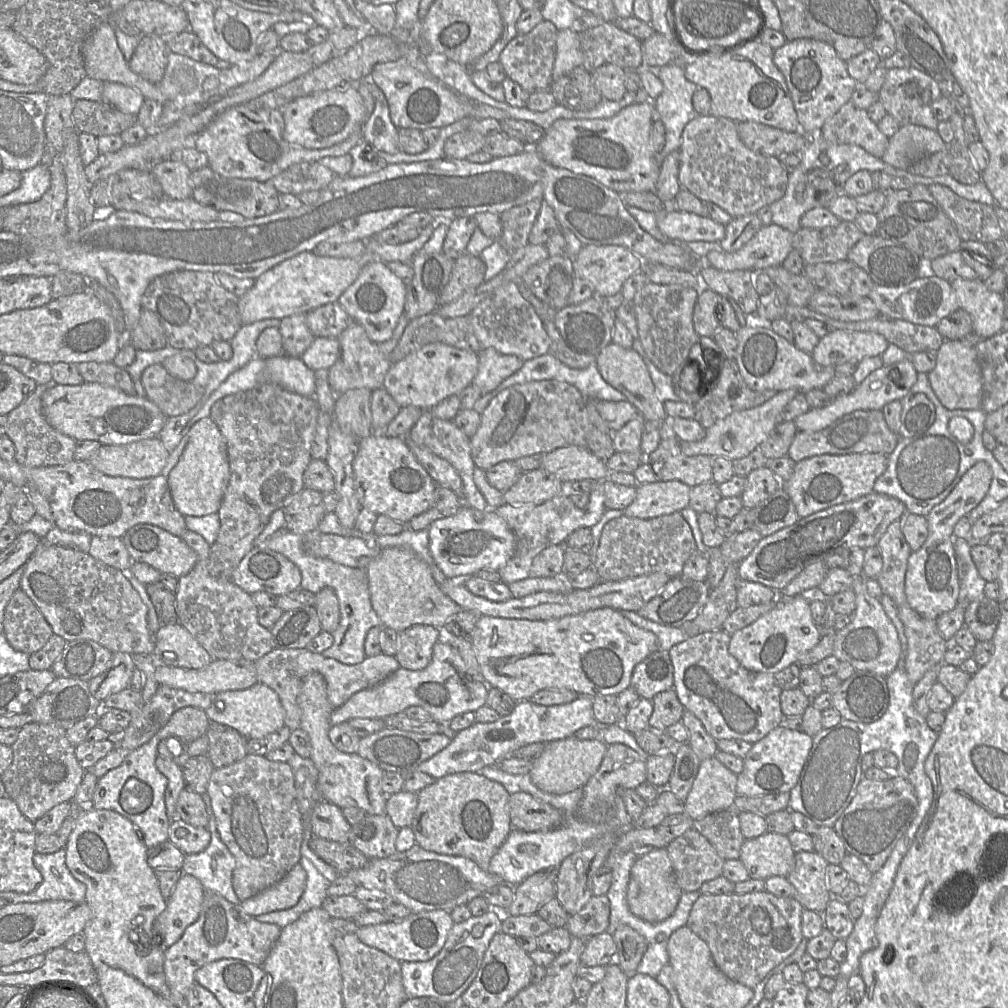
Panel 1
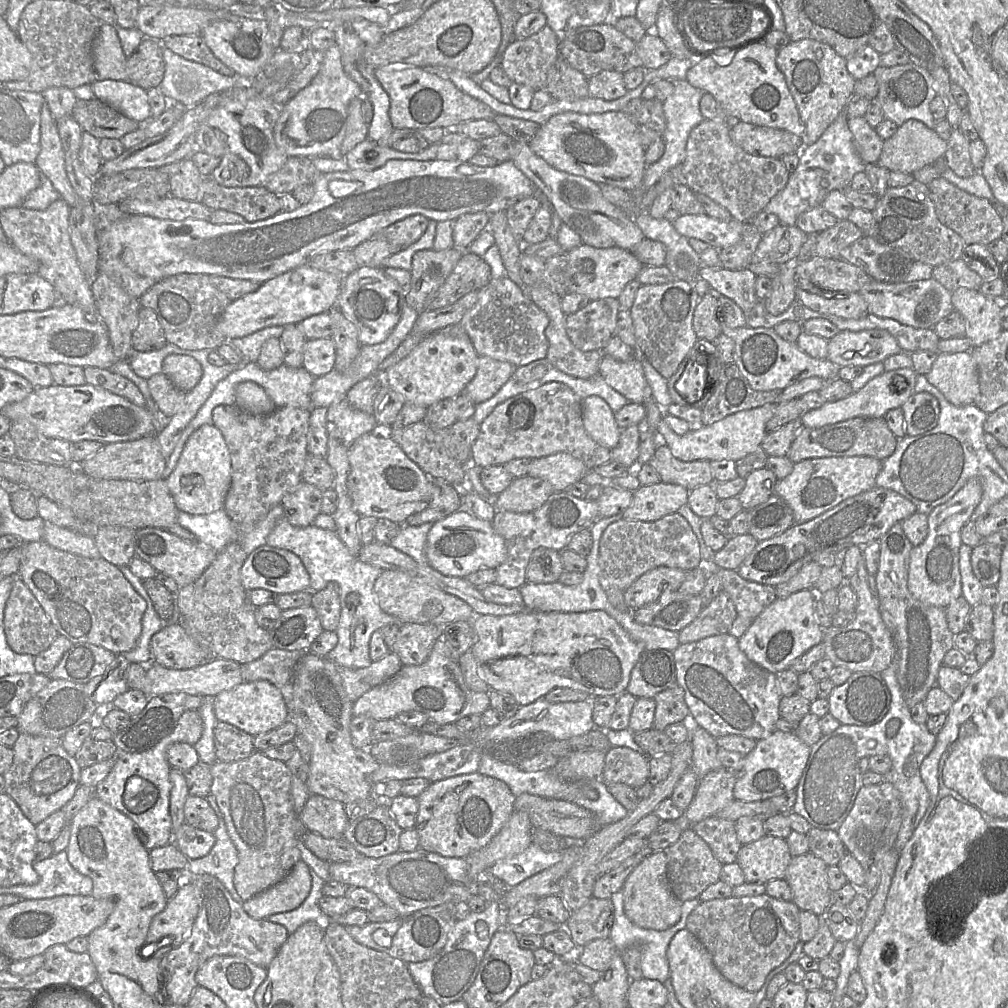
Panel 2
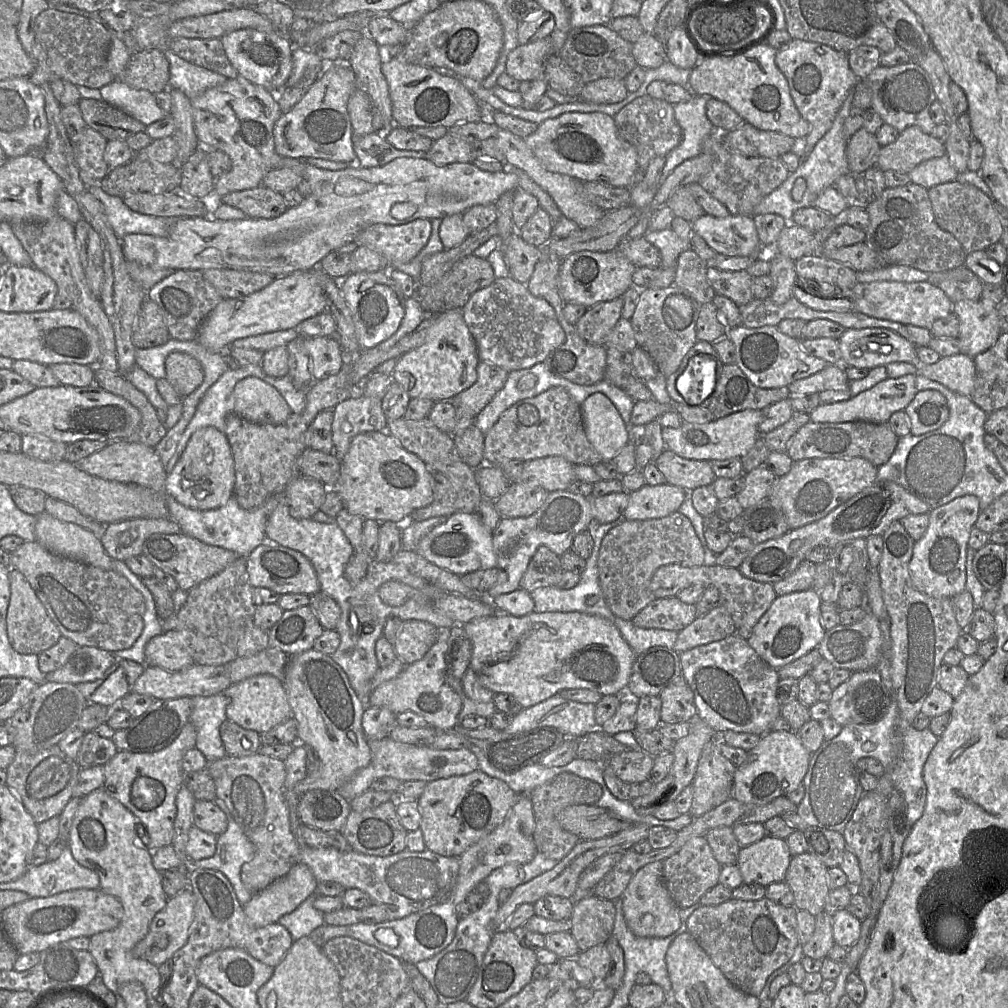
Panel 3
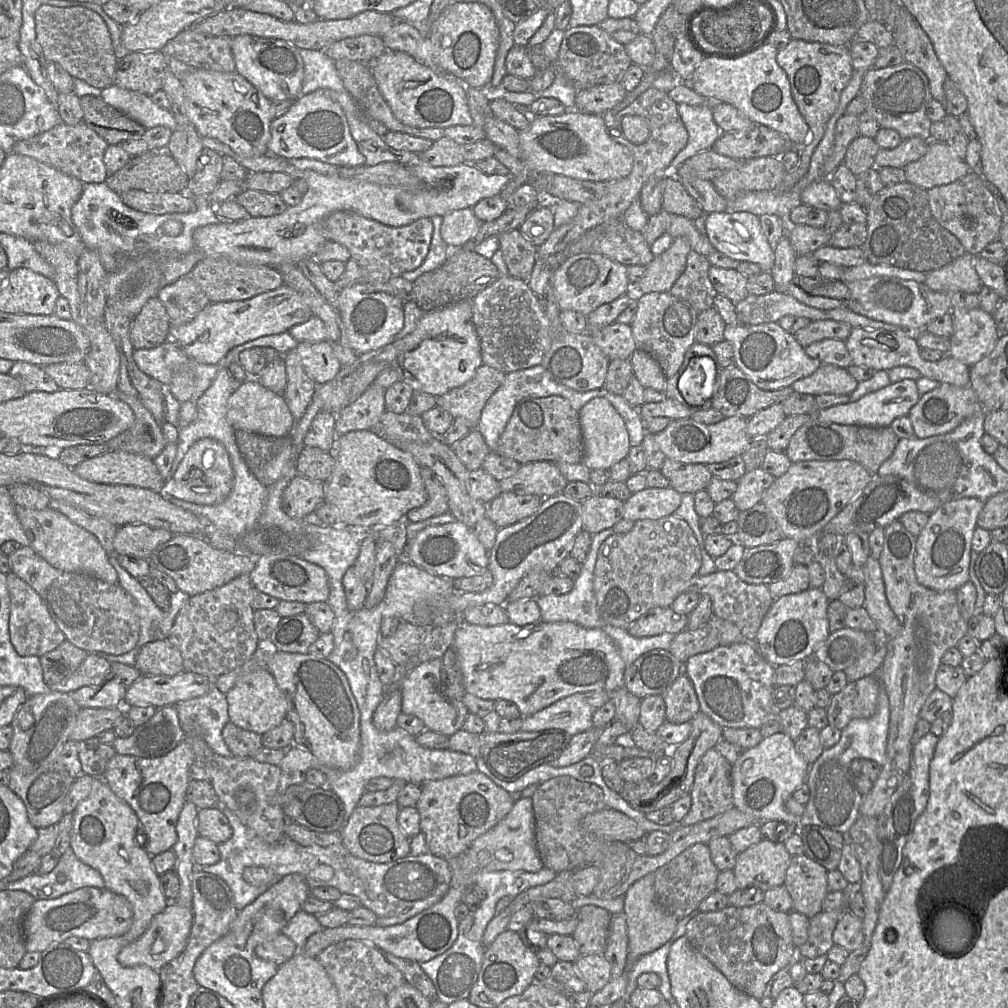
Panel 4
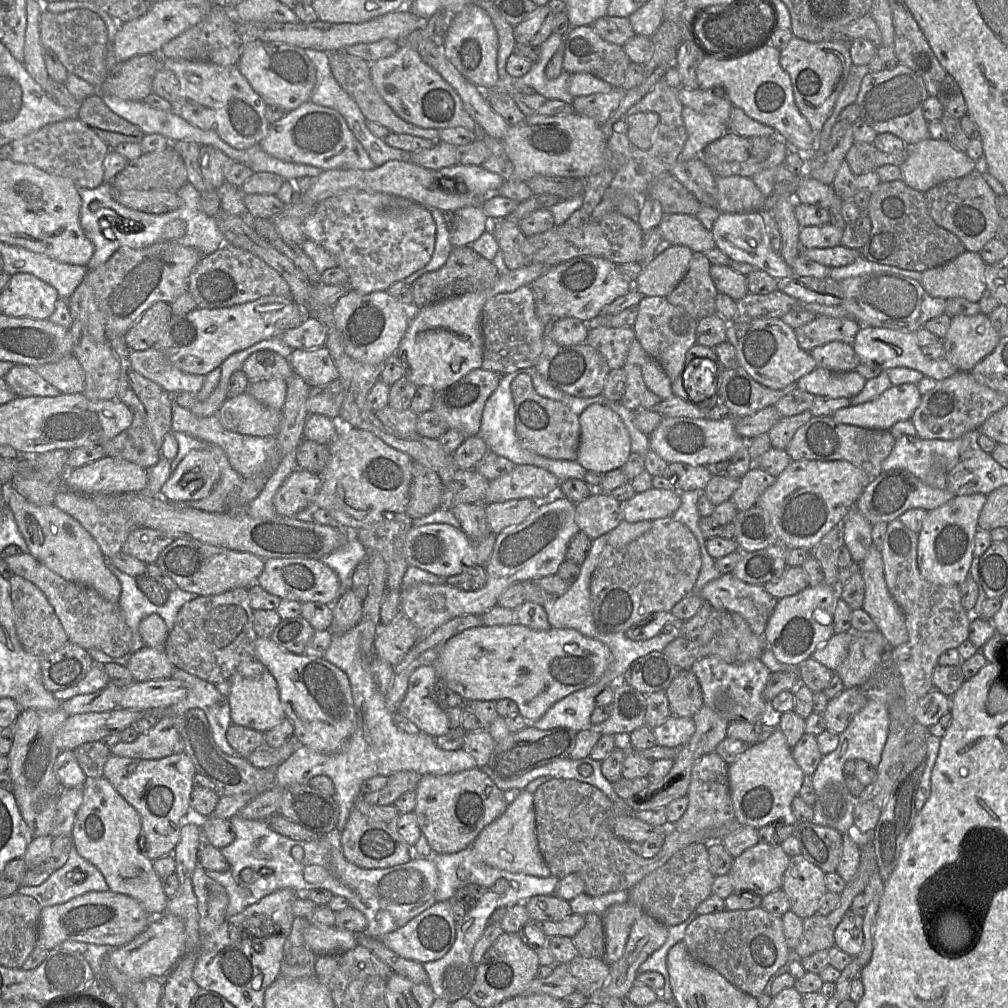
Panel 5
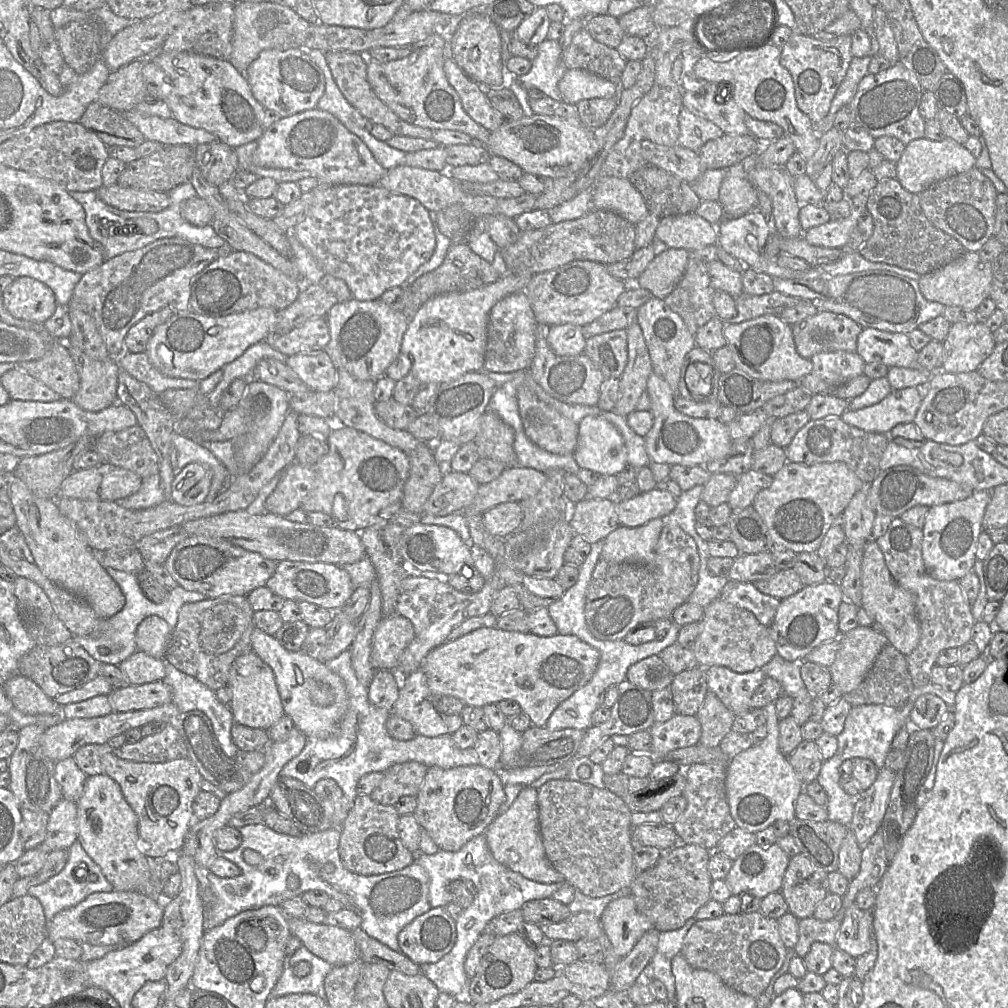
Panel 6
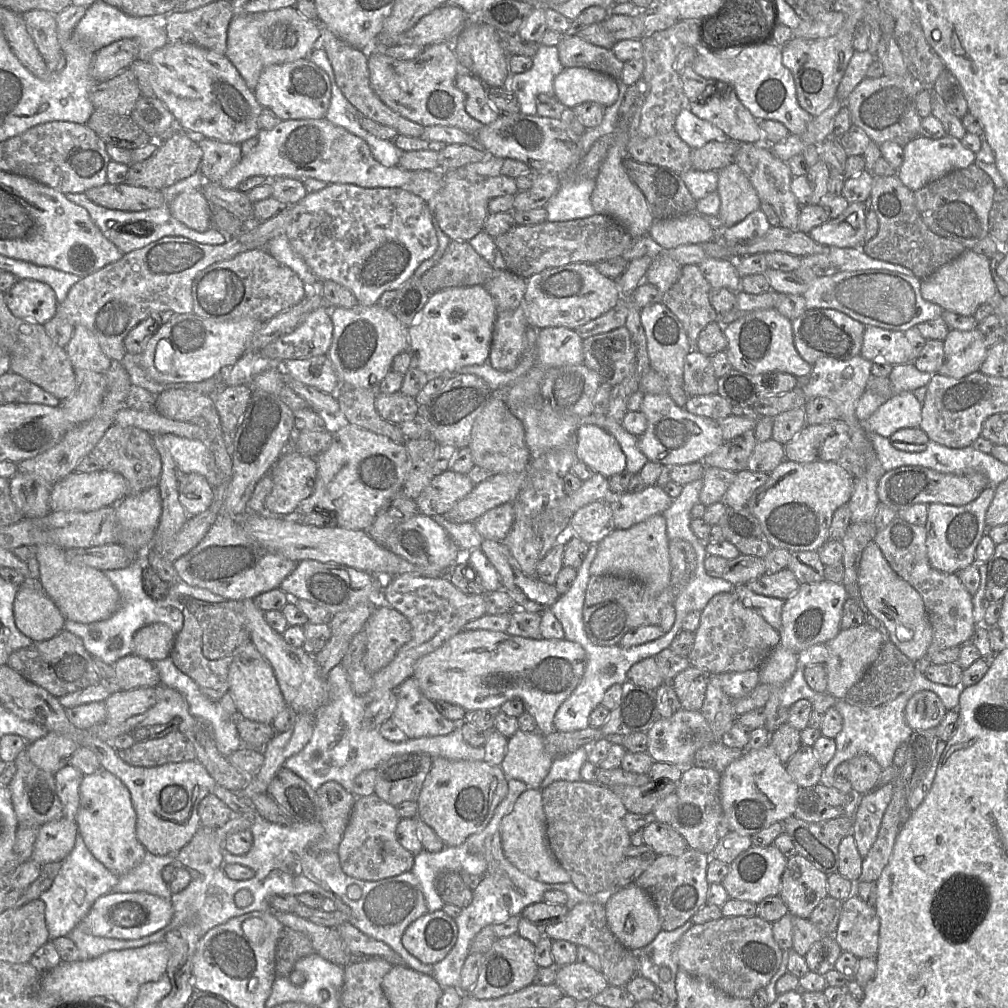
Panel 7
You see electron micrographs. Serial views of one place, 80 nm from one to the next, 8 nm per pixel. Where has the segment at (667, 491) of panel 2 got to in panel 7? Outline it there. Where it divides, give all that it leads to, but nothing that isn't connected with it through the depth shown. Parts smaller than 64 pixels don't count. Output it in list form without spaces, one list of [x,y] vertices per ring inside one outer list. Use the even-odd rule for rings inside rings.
[[[656,484],[647,486],[639,493],[611,495],[607,500],[616,529],[628,529],[653,515],[662,514],[673,501],[663,488]]]

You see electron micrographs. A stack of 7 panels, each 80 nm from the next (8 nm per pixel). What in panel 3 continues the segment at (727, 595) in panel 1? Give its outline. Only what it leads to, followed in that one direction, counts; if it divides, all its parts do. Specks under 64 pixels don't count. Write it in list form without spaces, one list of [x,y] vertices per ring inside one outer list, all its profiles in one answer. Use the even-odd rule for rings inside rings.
[[[717,605],[678,632],[673,650],[680,654],[697,646],[722,640],[736,633],[736,630],[728,611],[723,606]]]

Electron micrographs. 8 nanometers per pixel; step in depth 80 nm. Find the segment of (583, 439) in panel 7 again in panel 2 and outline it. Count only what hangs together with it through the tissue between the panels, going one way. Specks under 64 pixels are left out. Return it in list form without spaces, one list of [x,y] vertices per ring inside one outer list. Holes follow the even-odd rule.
[[[590,396],[582,402],[584,428],[599,445],[612,450],[617,446],[620,429],[615,420],[615,412],[599,396]]]

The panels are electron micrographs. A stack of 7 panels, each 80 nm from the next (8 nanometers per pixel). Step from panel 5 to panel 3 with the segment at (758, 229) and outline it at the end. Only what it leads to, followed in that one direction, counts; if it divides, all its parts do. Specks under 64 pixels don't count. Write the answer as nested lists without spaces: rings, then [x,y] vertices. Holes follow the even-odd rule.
[[[704,213],[691,222],[691,227],[692,233],[702,237],[716,253],[751,257],[764,254],[753,216],[715,217]]]

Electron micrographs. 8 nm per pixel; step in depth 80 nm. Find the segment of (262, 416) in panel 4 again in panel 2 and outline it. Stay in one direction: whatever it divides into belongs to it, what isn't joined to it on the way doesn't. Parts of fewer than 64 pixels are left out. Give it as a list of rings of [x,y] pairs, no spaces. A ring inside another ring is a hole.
[[[245,381],[238,385],[236,405],[243,411],[257,416],[271,414],[277,409],[266,391],[253,381]]]

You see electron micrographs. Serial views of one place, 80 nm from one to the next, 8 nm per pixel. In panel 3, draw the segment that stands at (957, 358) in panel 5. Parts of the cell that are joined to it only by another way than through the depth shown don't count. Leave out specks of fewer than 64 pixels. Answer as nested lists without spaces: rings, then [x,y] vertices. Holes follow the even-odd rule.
[[[982,299],[960,300],[952,304],[952,312],[959,319],[960,353],[974,358],[996,343],[1002,332],[997,308],[998,305]]]

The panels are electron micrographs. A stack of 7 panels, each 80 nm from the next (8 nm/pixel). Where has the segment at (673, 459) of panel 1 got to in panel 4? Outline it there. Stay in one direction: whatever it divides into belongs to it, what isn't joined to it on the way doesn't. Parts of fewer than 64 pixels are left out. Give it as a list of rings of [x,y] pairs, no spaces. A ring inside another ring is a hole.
[[[670,458],[664,460],[660,472],[680,494],[695,494],[706,489],[713,478],[705,464],[683,463]]]

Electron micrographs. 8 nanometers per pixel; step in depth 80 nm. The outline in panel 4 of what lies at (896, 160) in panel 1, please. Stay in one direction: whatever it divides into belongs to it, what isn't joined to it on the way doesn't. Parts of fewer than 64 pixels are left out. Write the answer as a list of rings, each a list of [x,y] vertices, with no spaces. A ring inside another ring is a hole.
[[[920,137],[902,139],[895,148],[880,148],[875,157],[875,166],[877,168],[886,166],[904,168],[907,164],[924,156],[927,149],[928,141]]]

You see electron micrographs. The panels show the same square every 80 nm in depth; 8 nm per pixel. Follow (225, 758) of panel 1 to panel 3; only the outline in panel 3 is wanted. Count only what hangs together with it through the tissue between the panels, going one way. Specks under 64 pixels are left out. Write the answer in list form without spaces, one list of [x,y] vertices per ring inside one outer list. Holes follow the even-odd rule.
[[[225,720],[219,731],[226,755],[229,757],[251,756],[258,753],[262,746],[259,733],[246,730],[232,721]]]

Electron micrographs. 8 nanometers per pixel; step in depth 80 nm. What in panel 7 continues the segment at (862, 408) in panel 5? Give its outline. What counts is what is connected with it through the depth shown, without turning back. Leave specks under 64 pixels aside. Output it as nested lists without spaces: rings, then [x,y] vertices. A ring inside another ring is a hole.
[[[902,391],[888,398],[868,419],[863,428],[868,433],[877,433],[889,438],[902,428],[919,427],[921,403],[913,392]]]

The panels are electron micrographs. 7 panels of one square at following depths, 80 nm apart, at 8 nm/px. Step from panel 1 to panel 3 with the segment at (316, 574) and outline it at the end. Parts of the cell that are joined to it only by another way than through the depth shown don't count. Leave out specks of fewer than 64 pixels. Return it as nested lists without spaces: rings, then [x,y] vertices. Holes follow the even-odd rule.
[[[285,490],[278,495],[279,504],[270,515],[266,525],[266,542],[277,543],[304,555],[317,573],[320,590],[332,597],[341,609],[335,631],[340,636],[340,643],[331,658],[346,673],[351,688],[365,703],[374,690],[371,680],[379,669],[375,656],[375,645],[383,635],[383,627],[390,618],[404,621],[421,620],[433,624],[440,631],[447,631],[456,623],[433,604],[441,594],[440,589],[429,584],[423,578],[412,574],[404,565],[393,562],[370,560],[365,577],[356,585],[345,578],[345,567],[349,562],[353,547],[342,529],[335,523],[318,523],[311,519],[297,520],[291,517],[286,504]],[[388,581],[399,581],[418,589],[428,600],[410,599],[400,606],[385,604],[378,594],[380,586]]]

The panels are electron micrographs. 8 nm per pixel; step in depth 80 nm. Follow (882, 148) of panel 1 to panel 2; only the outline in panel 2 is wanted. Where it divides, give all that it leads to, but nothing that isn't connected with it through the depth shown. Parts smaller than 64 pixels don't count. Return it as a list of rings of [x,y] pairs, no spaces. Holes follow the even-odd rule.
[[[862,116],[849,118],[848,127],[861,160],[866,164],[876,164],[881,155],[884,140],[875,128],[870,126]]]

